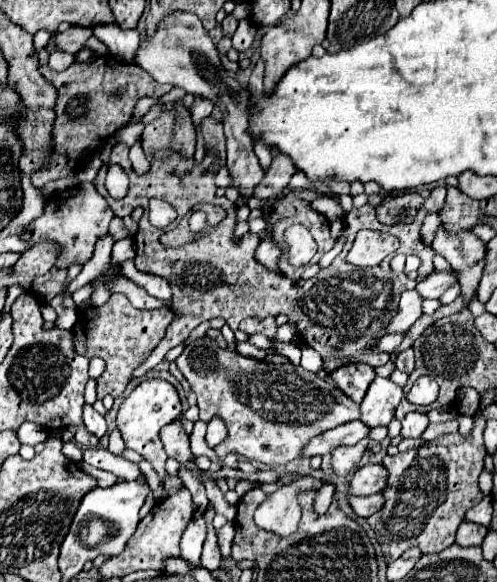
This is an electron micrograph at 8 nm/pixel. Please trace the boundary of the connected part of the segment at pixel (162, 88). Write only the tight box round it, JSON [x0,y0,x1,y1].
[32,56,172,188]

